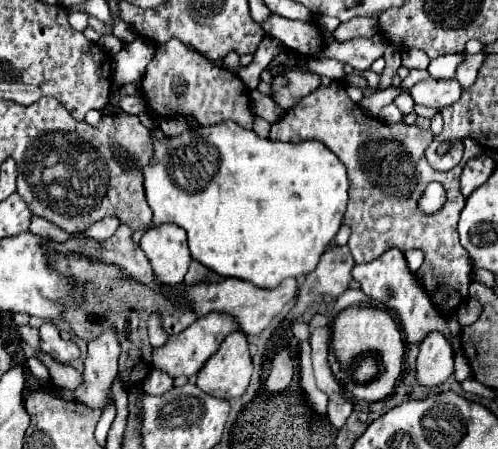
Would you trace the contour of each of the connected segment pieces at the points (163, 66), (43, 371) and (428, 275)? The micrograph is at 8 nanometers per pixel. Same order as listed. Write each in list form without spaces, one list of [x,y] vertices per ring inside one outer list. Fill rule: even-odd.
[[[177,38],[157,44],[155,56],[147,66],[141,82],[147,106],[159,116],[193,116],[201,126],[211,126],[223,120],[233,120],[243,128],[253,128],[253,112],[249,110],[249,96],[239,78],[209,62],[199,52],[187,48]]]
[[[31,358],[31,360],[27,360],[27,368],[33,372],[33,376],[37,376],[41,382],[45,382],[47,378],[49,378],[49,372],[47,372],[47,368],[39,362],[39,360],[35,360],[35,358]]]
[[[333,82],[327,88],[317,88],[313,94],[301,98],[291,110],[287,110],[285,116],[271,126],[269,138],[281,142],[319,140],[337,154],[345,164],[351,182],[343,224],[351,228],[347,246],[355,262],[371,262],[389,248],[419,248],[425,262],[417,272],[413,272],[413,276],[417,278],[417,284],[423,286],[433,306],[439,308],[441,314],[451,314],[467,298],[473,272],[469,254],[459,244],[457,234],[459,212],[465,206],[465,198],[459,190],[459,174],[469,158],[481,154],[481,146],[475,140],[465,138],[463,160],[449,172],[437,172],[425,158],[425,148],[433,138],[431,130],[421,130],[415,124],[407,126],[383,122],[381,132],[377,132],[375,126],[367,126],[365,122],[367,118],[359,106],[351,102],[345,86]],[[429,182],[441,182],[447,194],[445,206],[431,216],[421,212],[417,206],[419,196]]]

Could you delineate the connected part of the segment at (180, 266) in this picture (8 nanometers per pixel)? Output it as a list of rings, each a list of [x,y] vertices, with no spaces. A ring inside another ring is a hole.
[[[163,224],[145,232],[141,238],[141,250],[145,252],[159,284],[175,286],[183,282],[191,262],[183,228]]]

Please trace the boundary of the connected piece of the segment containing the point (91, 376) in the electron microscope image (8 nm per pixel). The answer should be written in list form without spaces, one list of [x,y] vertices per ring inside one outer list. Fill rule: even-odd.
[[[113,328],[87,344],[83,382],[75,390],[75,400],[91,410],[103,410],[111,398],[111,386],[117,378],[119,342]]]

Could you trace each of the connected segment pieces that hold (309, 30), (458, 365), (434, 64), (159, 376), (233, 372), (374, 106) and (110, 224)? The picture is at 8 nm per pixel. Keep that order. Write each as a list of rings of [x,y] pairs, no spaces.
[[[271,14],[261,28],[265,30],[265,34],[277,38],[283,46],[287,46],[293,52],[305,54],[305,56],[313,56],[317,52],[323,50],[323,32],[319,30],[317,24],[313,22],[303,22],[303,20],[289,20],[277,14]]]
[[[457,352],[457,354],[455,354],[455,372],[453,372],[455,380],[457,380],[457,382],[463,382],[463,380],[469,378],[469,374],[471,374],[471,370],[469,370],[469,364],[467,364],[465,356],[463,356],[461,352]]]
[[[447,54],[447,56],[441,56],[441,58],[435,58],[429,62],[427,66],[427,72],[437,78],[437,80],[447,80],[447,78],[453,78],[455,76],[455,70],[457,66],[463,62],[465,54]]]
[[[153,370],[151,376],[145,380],[143,384],[143,390],[147,394],[161,394],[161,392],[167,392],[169,388],[173,388],[173,378],[169,378],[165,372],[161,370]]]
[[[231,332],[197,374],[197,386],[215,398],[241,396],[253,372],[247,336]]]
[[[389,86],[389,88],[379,90],[379,92],[375,90],[371,96],[363,98],[359,106],[361,106],[367,114],[377,116],[377,114],[381,112],[381,108],[383,108],[383,106],[387,106],[387,104],[391,104],[391,102],[395,100],[395,96],[399,96],[401,92],[403,92],[403,88],[401,88],[401,86]]]
[[[105,216],[99,222],[91,224],[89,228],[83,230],[83,236],[93,238],[93,240],[107,240],[113,236],[113,232],[119,228],[119,218],[117,216]]]

